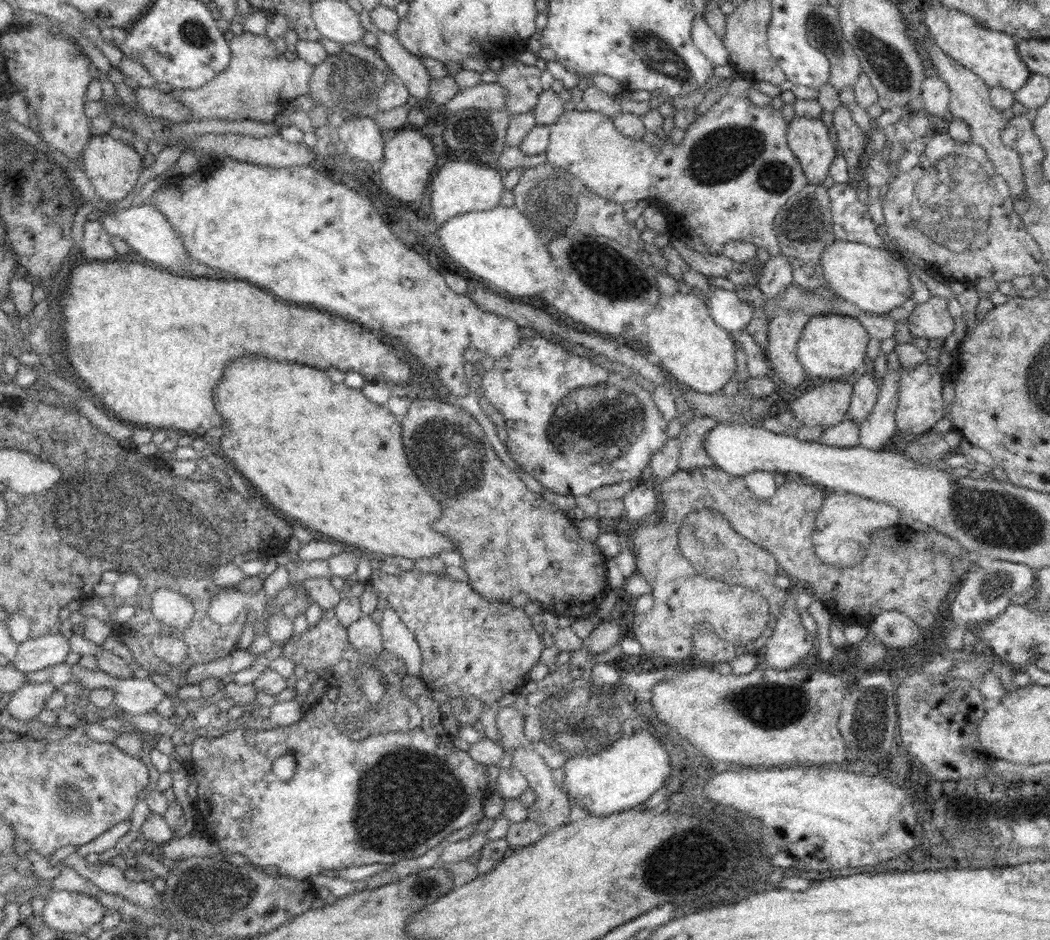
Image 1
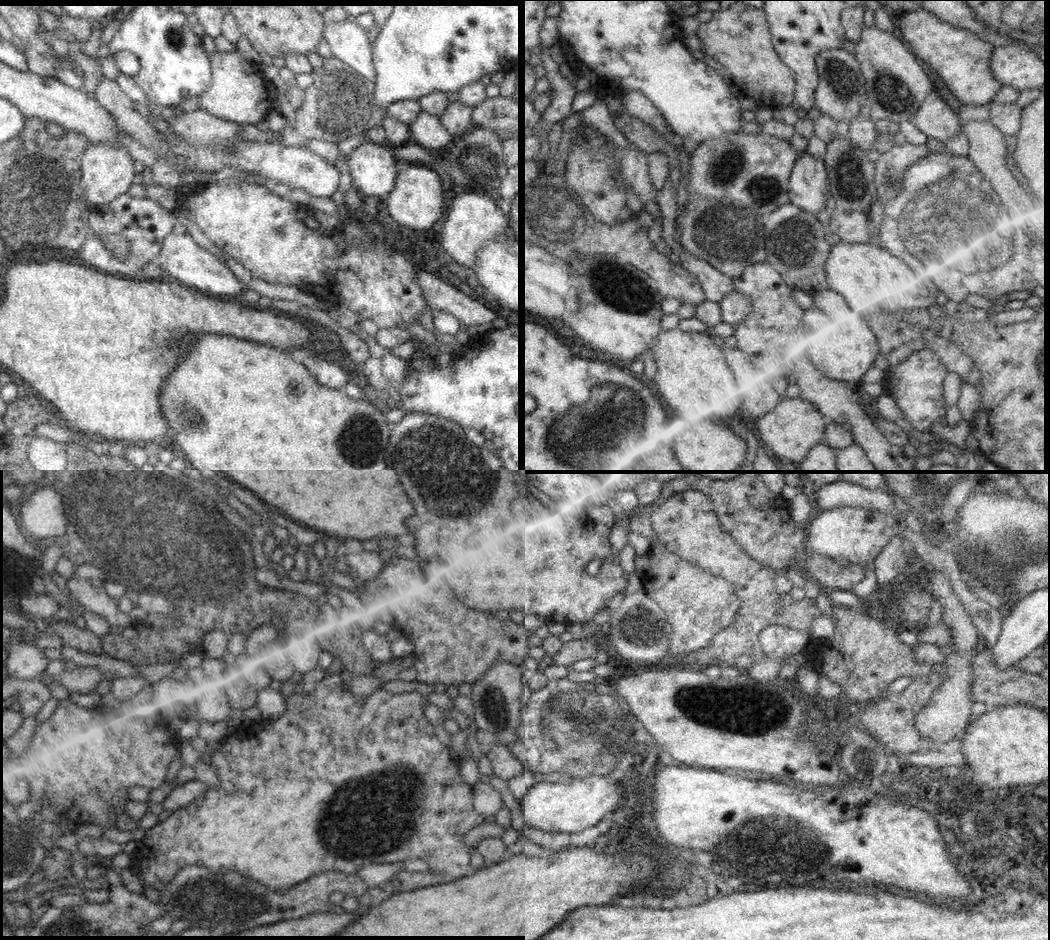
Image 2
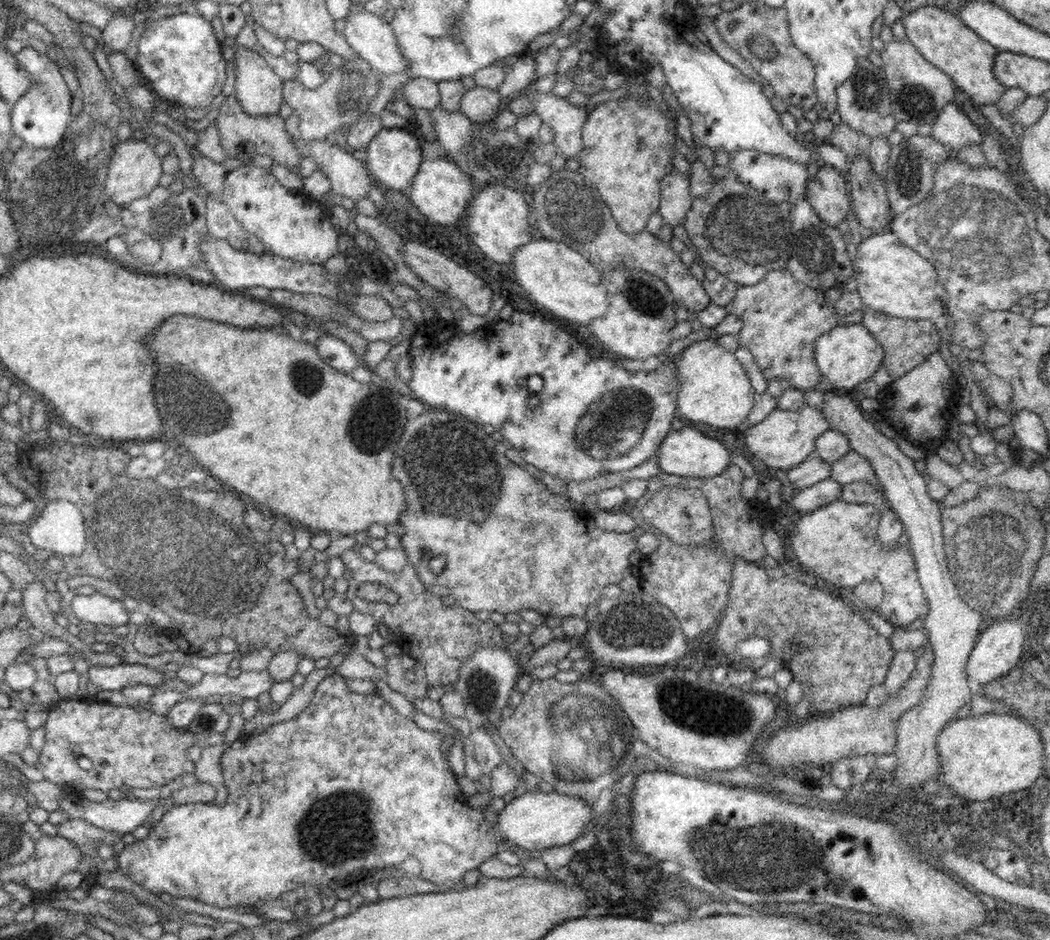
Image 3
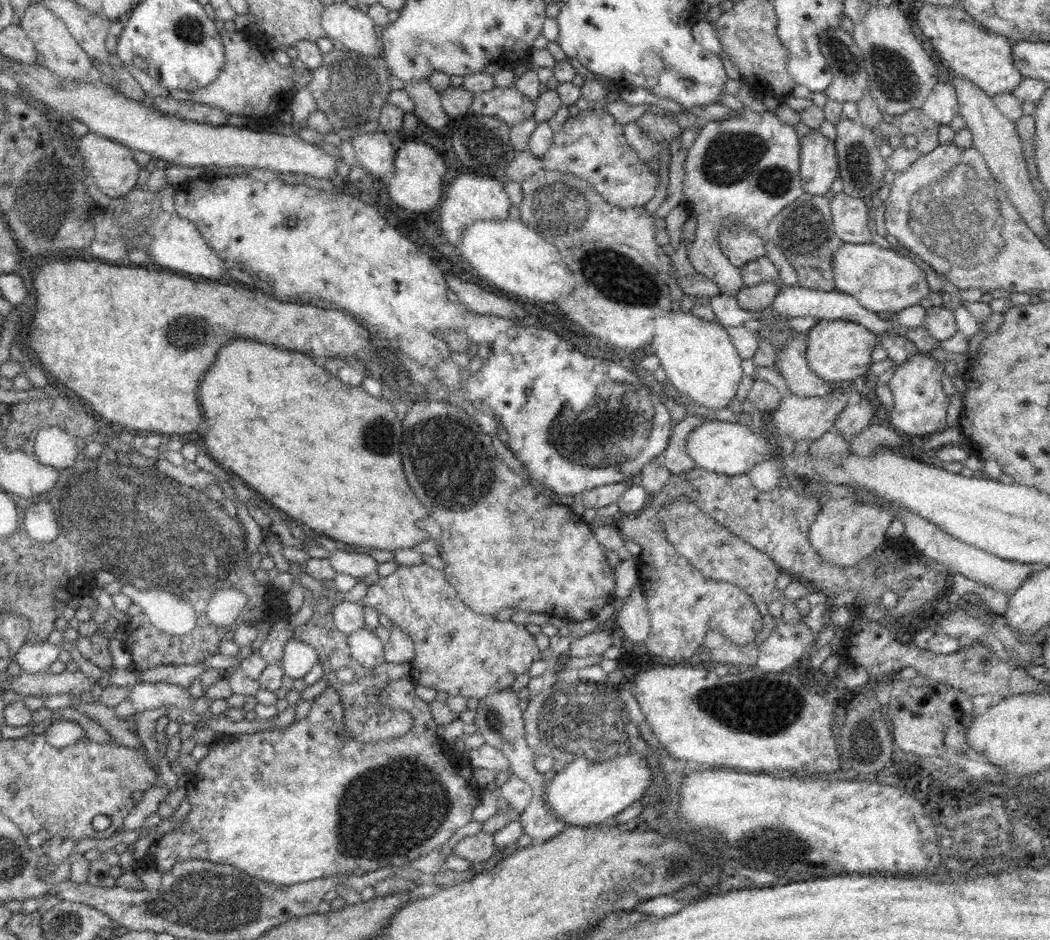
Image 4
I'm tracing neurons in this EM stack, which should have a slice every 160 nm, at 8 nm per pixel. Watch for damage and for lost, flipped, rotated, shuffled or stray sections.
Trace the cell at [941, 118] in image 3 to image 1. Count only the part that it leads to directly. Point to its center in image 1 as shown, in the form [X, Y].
[935, 97]

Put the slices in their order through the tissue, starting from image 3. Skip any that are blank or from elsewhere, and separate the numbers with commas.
3, 2, 4, 1

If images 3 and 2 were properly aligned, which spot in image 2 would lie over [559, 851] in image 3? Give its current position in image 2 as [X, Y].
[558, 844]

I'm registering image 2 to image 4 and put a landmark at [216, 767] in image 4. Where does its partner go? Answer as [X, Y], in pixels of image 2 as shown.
[222, 760]

